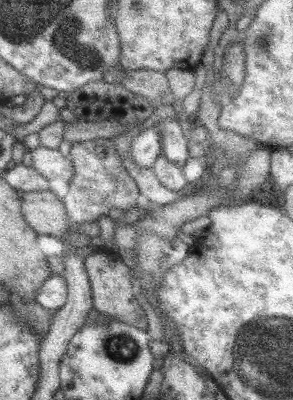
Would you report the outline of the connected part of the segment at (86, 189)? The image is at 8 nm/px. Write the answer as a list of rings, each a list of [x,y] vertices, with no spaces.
[[[112,139],[72,141],[68,157],[73,165],[73,177],[68,182],[67,194],[61,200],[68,218],[68,231],[78,232],[79,224],[96,221],[97,218],[107,215],[111,209],[136,209],[138,187],[123,170],[123,164],[115,154]]]

